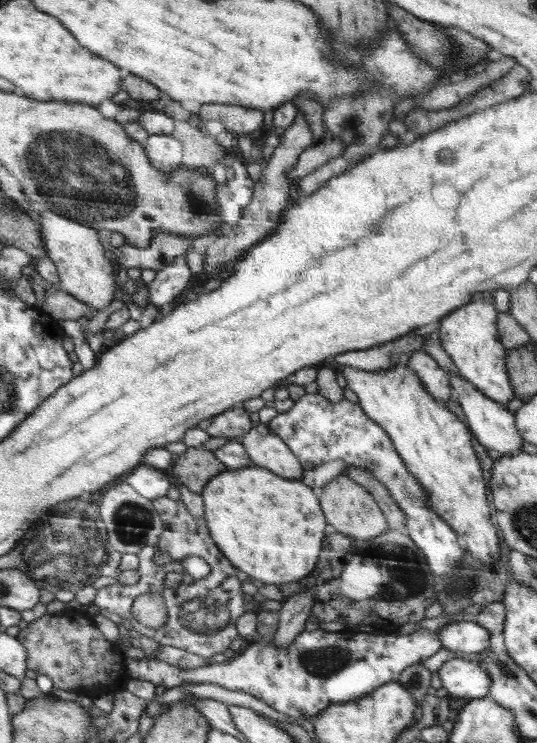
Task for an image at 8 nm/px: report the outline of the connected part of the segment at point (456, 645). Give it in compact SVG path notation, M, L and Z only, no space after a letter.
M473 619L448 624L438 633L441 644L449 651L480 654L490 649L491 634Z

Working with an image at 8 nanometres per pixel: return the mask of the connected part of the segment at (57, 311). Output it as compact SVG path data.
M46 289L43 310L57 319L83 320L95 308L64 290Z

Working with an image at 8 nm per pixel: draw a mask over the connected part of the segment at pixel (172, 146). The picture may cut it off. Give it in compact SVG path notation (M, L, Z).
M156 134L146 142L146 151L150 161L154 162L162 173L172 173L182 166L184 149L180 141L171 134Z

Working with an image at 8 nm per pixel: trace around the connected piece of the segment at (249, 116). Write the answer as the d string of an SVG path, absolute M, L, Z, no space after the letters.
M202 103L200 119L219 120L227 131L236 136L252 134L263 127L263 112L231 103Z

